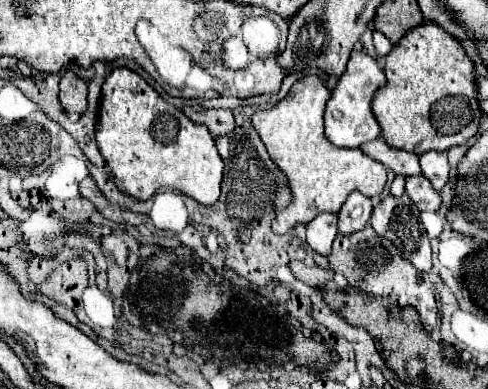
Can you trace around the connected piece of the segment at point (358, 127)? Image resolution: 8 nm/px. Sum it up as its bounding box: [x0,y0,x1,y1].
[324,51,386,149]

